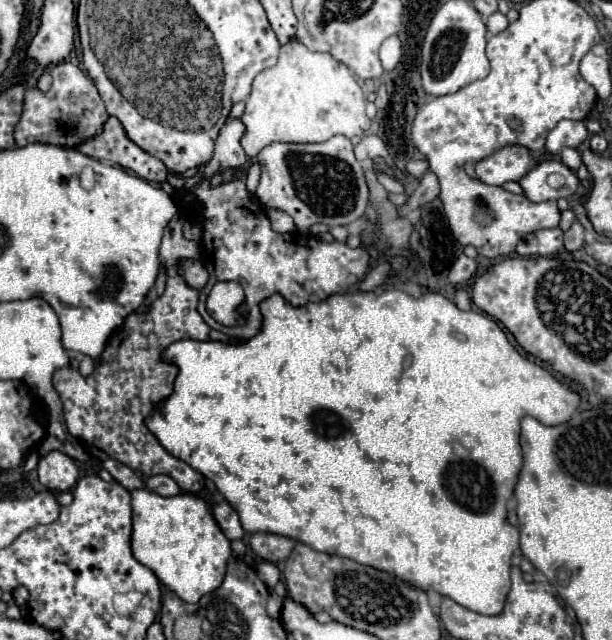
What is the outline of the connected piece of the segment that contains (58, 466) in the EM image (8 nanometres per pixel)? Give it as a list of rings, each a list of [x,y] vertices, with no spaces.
[[[52,451],[38,463],[38,479],[48,491],[70,491],[78,481],[78,467],[68,455]]]

